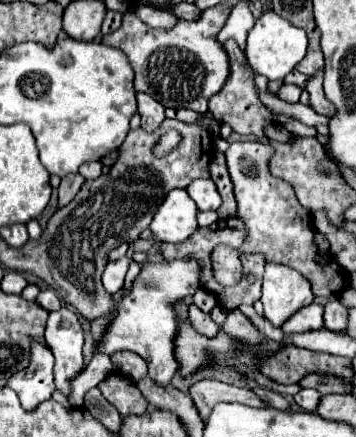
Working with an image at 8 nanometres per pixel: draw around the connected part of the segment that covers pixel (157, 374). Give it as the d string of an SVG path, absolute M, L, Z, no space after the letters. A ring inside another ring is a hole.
M194 260L146 262L138 278L134 280L132 292L122 298L118 316L108 326L108 332L98 348L106 354L118 350L132 350L140 354L148 362L150 380L154 380L158 386L170 386L170 380L178 370L172 344L178 326L176 326L176 314L172 312L172 304L182 300L184 296L192 296L200 288L198 270L200 268Z

